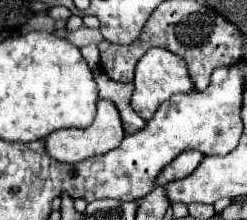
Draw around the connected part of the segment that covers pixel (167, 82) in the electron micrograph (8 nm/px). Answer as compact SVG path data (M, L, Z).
M150 48L142 58L140 62L136 64L136 76L134 76L134 94L132 94L132 108L144 118L152 118L154 110L166 102L172 94L178 94L178 92L190 92L194 86L188 78L188 70L186 70L186 64L182 64L182 60L178 60L176 54L164 50L164 48Z

